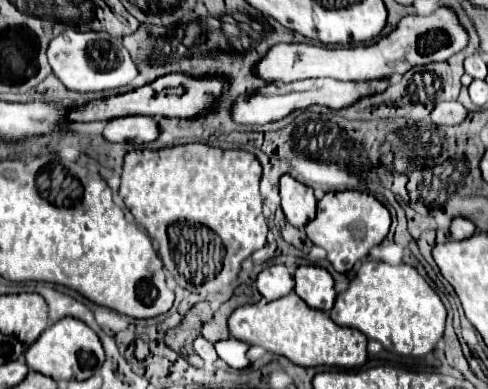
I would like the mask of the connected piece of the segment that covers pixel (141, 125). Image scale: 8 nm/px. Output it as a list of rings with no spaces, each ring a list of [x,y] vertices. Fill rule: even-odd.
[[[135,115],[135,117],[125,117],[125,119],[111,119],[103,131],[105,139],[115,141],[115,143],[133,143],[133,145],[143,145],[151,143],[159,137],[159,125],[153,117],[145,115]]]

